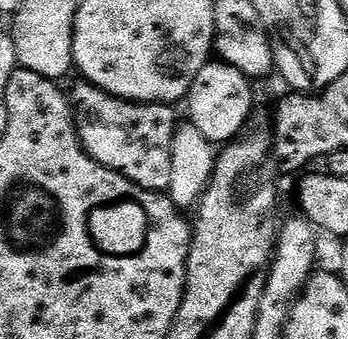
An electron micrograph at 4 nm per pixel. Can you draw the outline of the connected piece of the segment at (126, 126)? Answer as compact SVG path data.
M81 80L80 85L70 89L72 114L76 116L76 130L80 136L82 147L102 167L110 171L118 171L130 183L155 193L164 193L170 187L170 147L174 144L174 131L178 118L171 104L158 101L127 101L121 97L110 95L96 85Z

